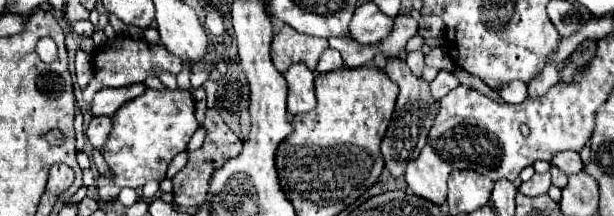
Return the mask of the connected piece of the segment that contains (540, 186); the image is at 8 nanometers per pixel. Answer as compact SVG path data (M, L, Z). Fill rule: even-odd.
M536 172L528 182L524 182L524 184L518 188L518 192L524 194L524 196L540 196L540 194L546 194L550 186L552 186L550 174L548 174L548 172L544 172L544 174L538 174L538 172Z

